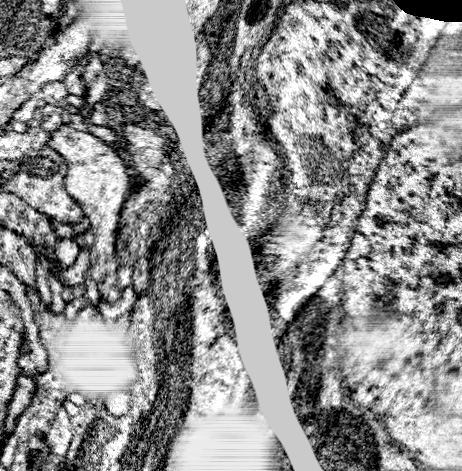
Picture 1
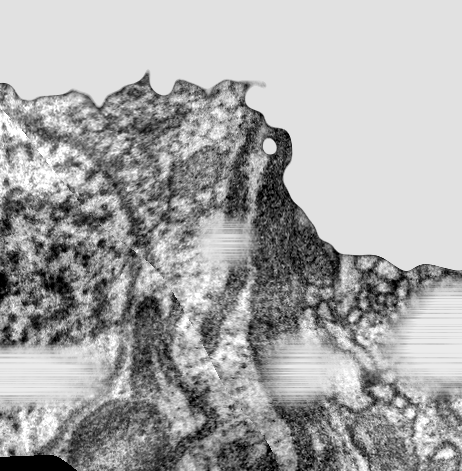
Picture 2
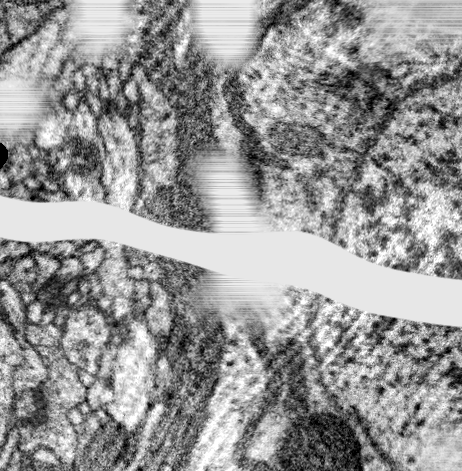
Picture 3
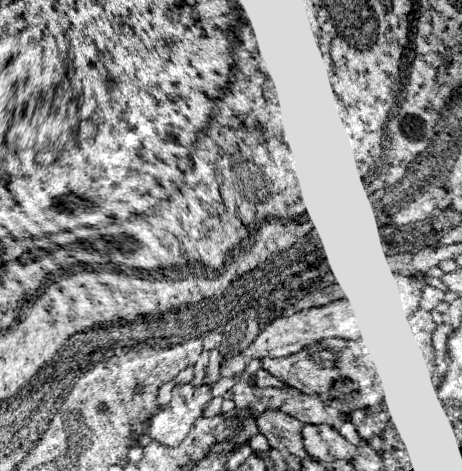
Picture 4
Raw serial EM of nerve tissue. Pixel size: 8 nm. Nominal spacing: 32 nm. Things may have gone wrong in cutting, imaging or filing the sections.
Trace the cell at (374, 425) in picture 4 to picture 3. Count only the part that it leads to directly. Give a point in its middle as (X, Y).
(21, 165)

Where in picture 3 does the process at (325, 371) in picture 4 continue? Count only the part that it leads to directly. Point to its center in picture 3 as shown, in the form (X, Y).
(70, 154)

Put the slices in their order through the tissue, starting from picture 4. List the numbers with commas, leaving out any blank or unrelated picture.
4, 1, 2, 3

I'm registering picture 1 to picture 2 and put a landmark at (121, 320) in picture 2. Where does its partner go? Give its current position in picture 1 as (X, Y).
(350, 316)

